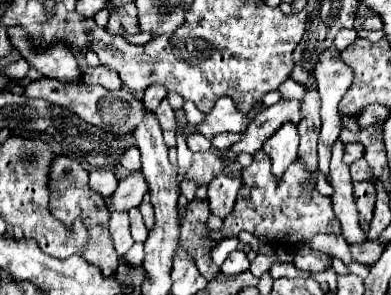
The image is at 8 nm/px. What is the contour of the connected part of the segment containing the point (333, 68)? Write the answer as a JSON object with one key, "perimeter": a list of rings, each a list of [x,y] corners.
{"perimeter":[[[332,45],[330,49],[326,49],[320,55],[320,61],[316,63],[316,69],[314,69],[314,77],[316,77],[316,83],[318,83],[320,97],[322,97],[322,109],[320,109],[322,131],[320,131],[320,139],[318,139],[318,168],[324,173],[326,179],[331,182],[329,177],[330,149],[332,149],[332,143],[338,139],[338,133],[340,133],[340,127],[342,127],[342,121],[338,117],[338,103],[344,97],[344,93],[348,91],[348,87],[352,85],[354,73],[352,73],[352,69],[348,65],[344,65],[344,61],[340,61],[340,51]]]}

